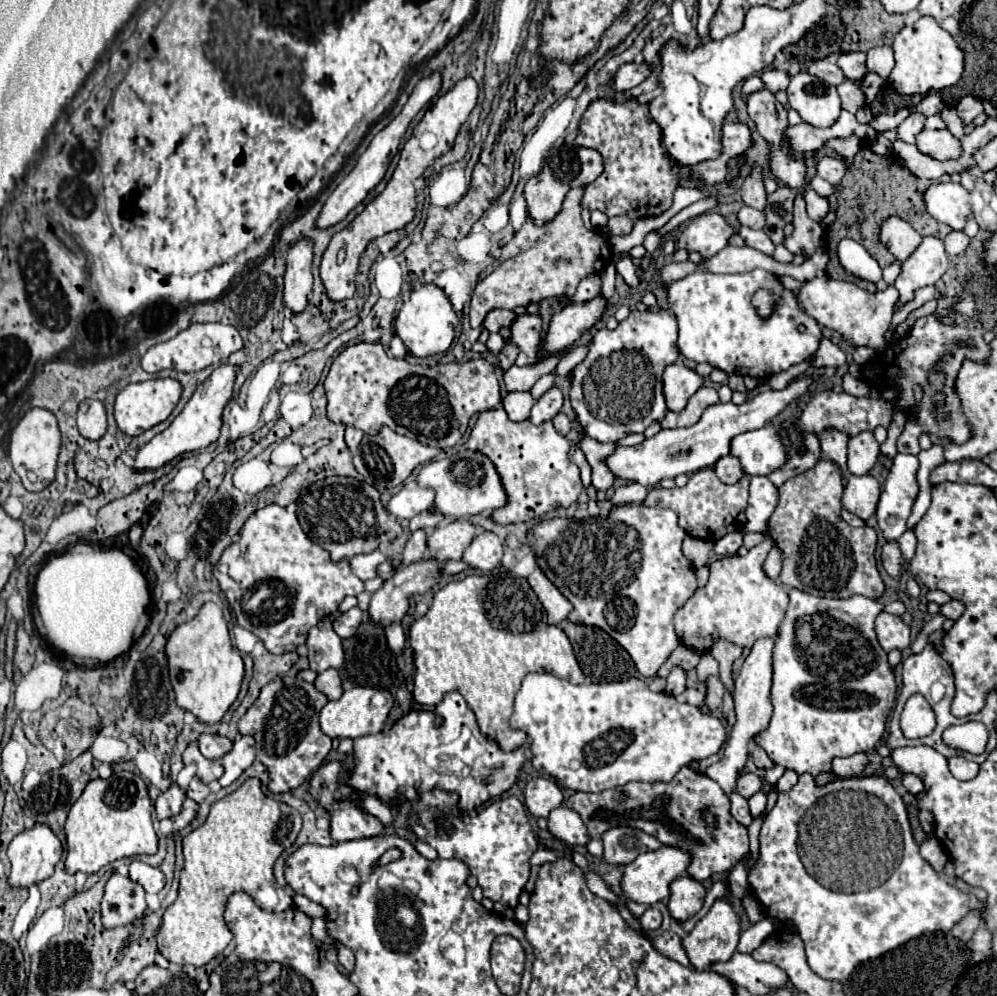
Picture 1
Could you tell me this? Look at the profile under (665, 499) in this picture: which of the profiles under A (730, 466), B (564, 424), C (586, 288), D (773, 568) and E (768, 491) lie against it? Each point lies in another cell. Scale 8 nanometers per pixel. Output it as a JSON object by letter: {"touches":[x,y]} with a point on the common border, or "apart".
{"A":{"touches":[722,481]},"B":"apart","C":"apart","D":"apart","E":{"touches":[747,504]}}

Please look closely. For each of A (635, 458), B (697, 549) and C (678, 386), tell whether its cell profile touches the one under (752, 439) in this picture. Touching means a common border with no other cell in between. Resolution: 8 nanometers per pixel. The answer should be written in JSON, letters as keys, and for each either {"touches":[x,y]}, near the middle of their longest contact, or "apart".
{"A":{"touches":[744,432]},"B":"apart","C":"apart"}

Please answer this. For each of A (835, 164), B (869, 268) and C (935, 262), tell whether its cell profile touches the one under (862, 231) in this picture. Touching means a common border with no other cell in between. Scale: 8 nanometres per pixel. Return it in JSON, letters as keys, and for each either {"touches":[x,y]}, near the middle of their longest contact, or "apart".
{"A":{"touches":[844,175]},"B":{"touches":[858,243]},"C":{"touches":[932,235]}}

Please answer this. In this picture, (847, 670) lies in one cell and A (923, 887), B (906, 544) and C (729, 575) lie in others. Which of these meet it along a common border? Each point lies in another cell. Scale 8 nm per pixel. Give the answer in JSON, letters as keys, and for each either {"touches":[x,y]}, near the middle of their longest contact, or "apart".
{"A":{"touches":[808,773]},"B":"apart","C":{"touches":[785,611]}}

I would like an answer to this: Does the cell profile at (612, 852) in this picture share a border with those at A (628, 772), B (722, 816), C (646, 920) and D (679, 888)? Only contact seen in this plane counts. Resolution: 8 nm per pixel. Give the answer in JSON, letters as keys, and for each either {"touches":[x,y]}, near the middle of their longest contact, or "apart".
{"A":"apart","B":{"touches":[636,829]},"C":"apart","D":"apart"}

